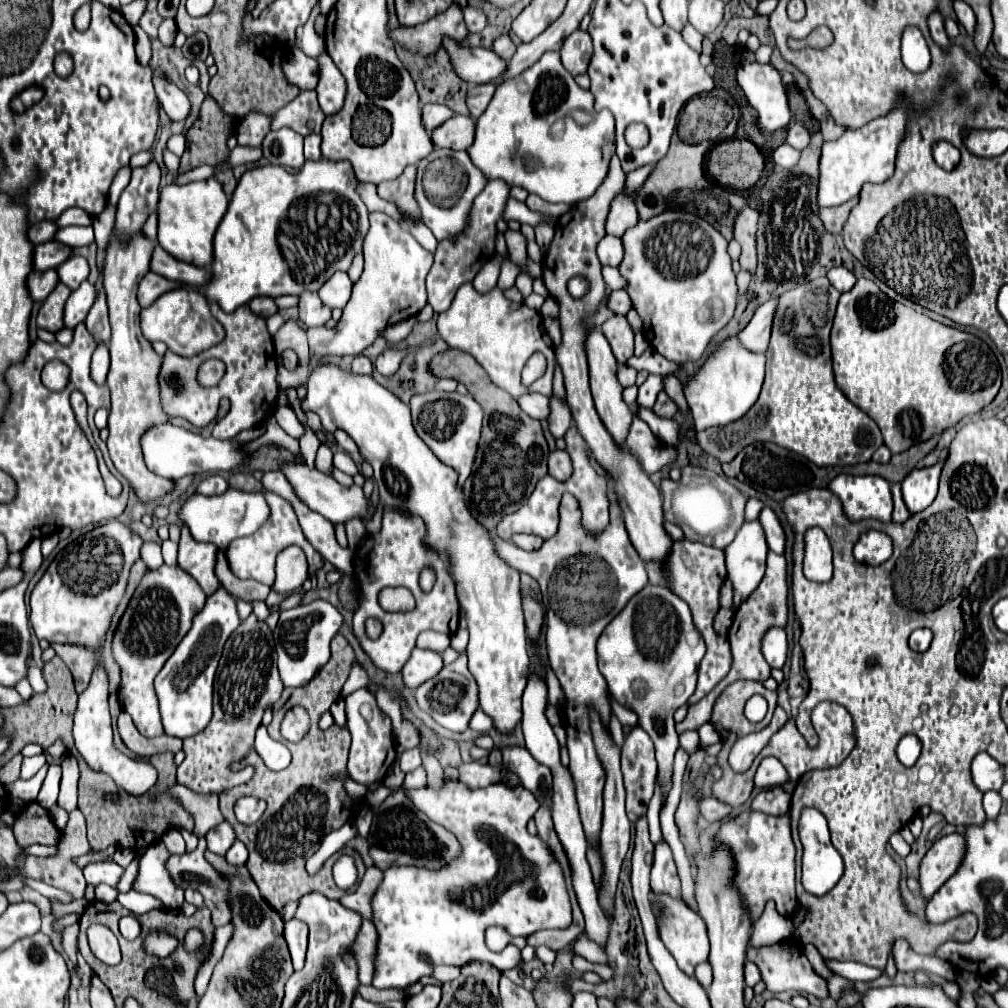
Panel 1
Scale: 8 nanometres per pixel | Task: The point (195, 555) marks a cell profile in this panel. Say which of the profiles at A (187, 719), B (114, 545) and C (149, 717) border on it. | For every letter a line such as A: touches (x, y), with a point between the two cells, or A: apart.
A: touches (215, 591)
B: apart
C: touches (194, 579)

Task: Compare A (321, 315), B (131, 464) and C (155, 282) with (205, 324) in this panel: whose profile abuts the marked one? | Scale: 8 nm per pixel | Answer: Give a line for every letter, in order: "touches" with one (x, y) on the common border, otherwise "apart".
A: apart
B: touches (141, 329)
C: touches (161, 295)

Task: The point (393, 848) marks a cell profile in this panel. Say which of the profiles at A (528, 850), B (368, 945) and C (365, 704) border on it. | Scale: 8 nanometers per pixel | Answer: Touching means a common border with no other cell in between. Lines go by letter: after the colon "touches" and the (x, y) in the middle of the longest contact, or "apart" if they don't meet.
A: touches (436, 823)
B: apart
C: touches (388, 772)

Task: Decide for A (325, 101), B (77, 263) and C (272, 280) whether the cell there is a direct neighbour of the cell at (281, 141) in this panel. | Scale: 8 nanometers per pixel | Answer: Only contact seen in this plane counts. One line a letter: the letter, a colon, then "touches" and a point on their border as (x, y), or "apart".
A: apart
B: apart
C: touches (281, 166)

